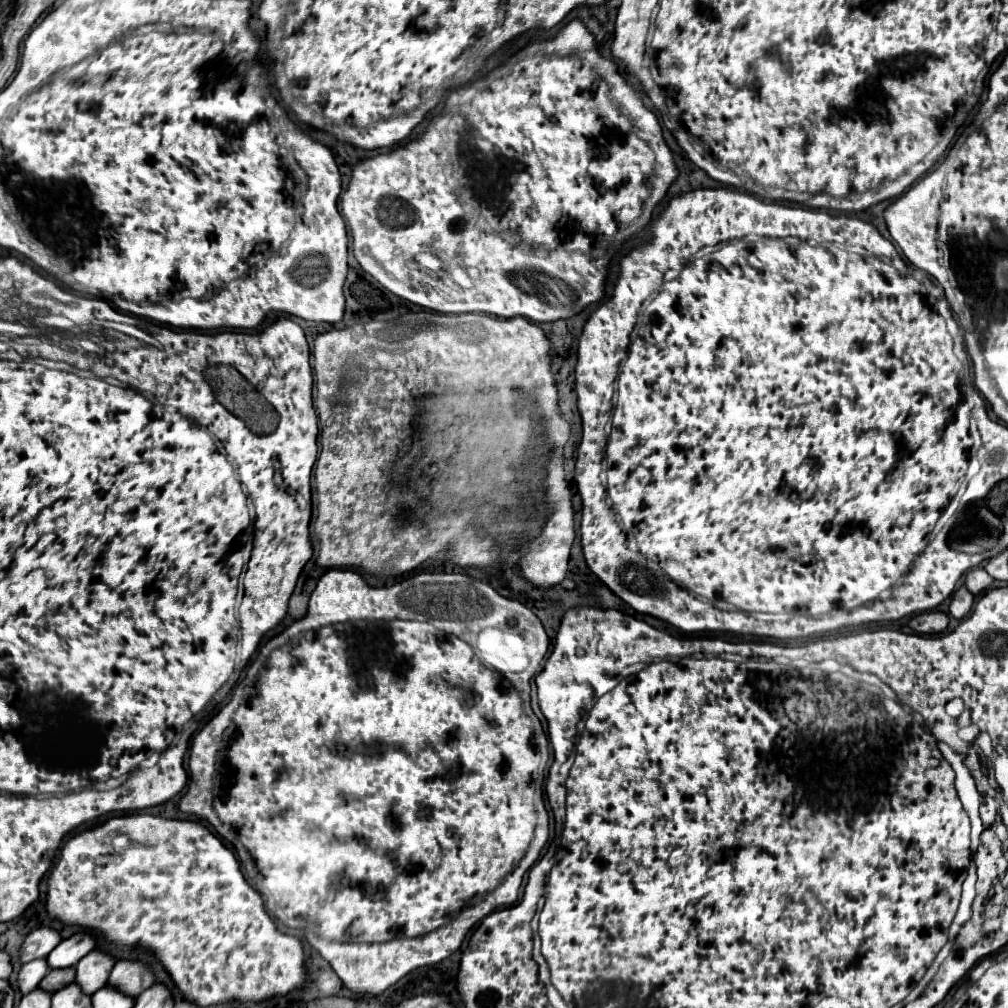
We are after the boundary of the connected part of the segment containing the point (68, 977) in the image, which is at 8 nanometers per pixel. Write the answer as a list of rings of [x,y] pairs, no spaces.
[[[72,967],[70,969],[54,969],[42,979],[42,983],[38,987],[44,991],[50,991],[50,993],[56,993],[72,981],[74,981],[74,969]]]

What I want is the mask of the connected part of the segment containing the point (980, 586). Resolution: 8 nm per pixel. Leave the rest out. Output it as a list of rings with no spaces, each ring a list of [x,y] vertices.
[[[978,567],[978,569],[968,571],[964,585],[966,585],[966,589],[968,589],[972,595],[978,595],[978,593],[982,593],[984,589],[988,589],[988,587],[992,585],[992,577],[990,577],[982,567]]]

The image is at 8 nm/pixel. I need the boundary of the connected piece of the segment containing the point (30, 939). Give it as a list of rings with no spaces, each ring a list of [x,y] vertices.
[[[40,927],[40,929],[32,931],[30,935],[26,935],[26,939],[20,947],[20,963],[28,963],[32,959],[46,957],[58,943],[60,943],[60,935],[58,935],[58,931],[54,931],[50,927]]]

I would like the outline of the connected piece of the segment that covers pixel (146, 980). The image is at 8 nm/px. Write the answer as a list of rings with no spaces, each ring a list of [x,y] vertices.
[[[118,961],[106,981],[108,987],[122,991],[128,997],[138,997],[142,991],[152,987],[152,983],[154,983],[152,971],[142,963],[132,961]]]

